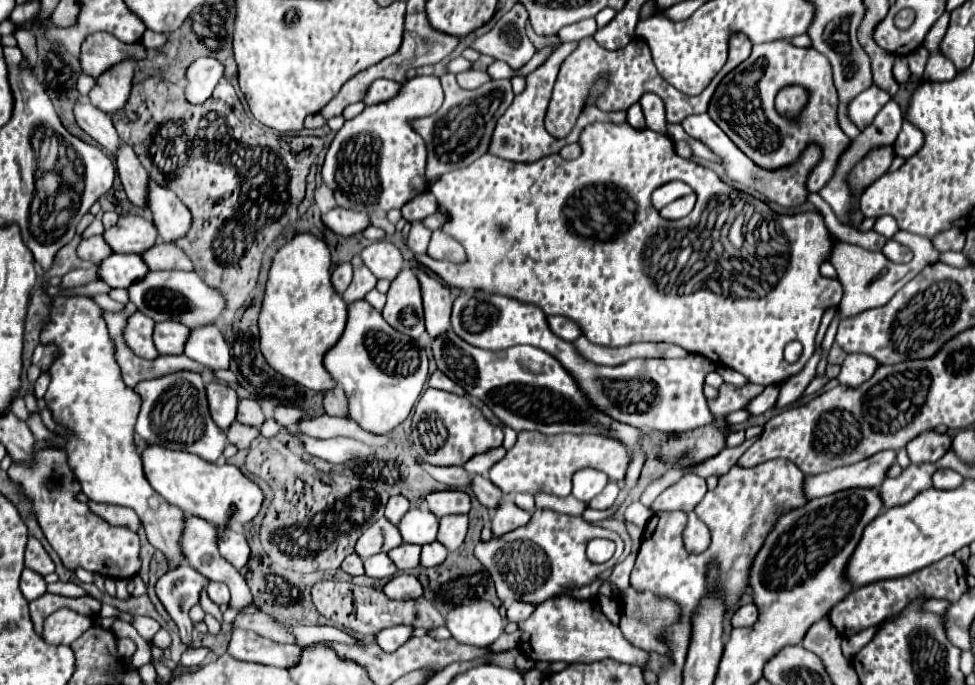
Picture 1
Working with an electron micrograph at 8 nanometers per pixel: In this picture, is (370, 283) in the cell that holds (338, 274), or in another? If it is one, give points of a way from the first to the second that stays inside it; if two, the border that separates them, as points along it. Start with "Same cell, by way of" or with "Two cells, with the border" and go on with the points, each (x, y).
Two cells, with the border (342, 295), (348, 289), (348, 286), (350, 286), (353, 280), (353, 266), (351, 263)

